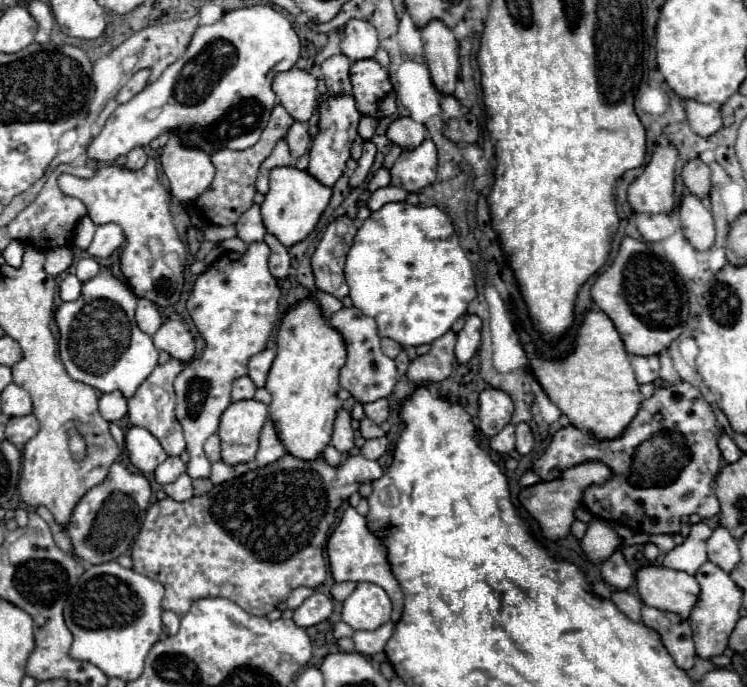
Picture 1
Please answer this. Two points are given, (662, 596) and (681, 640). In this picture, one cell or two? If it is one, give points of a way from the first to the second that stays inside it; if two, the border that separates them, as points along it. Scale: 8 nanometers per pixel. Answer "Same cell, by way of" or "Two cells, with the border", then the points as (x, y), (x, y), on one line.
Two cells, with the border (642, 605), (657, 608), (661, 612), (677, 614), (677, 616), (689, 621)

